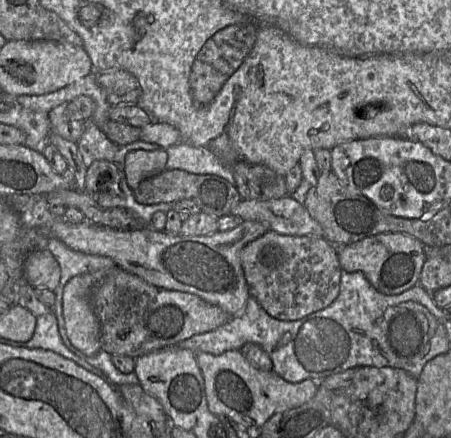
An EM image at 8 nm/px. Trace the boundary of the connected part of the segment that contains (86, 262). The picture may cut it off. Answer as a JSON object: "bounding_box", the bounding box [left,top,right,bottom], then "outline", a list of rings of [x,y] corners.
{"bounding_box":[46,238,115,288],"outline":[[[56,238],[48,240],[46,249],[52,253],[61,269],[62,280],[58,288],[65,287],[66,283],[77,275],[115,266],[113,260],[108,257],[74,251]]]}

